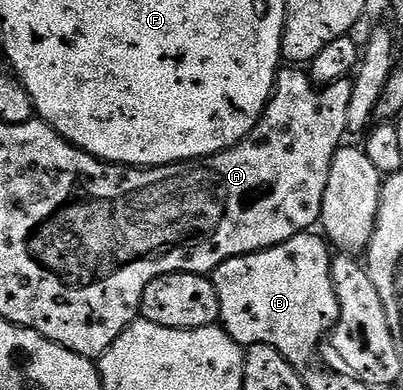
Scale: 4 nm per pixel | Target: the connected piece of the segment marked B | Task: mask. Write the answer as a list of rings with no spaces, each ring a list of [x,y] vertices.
[[[315,232],[299,233],[294,235],[294,239],[286,239],[286,243],[275,245],[269,249],[264,249],[260,253],[248,253],[245,257],[235,257],[234,259],[226,259],[226,263],[222,263],[210,274],[212,286],[218,291],[218,303],[220,304],[220,320],[219,324],[225,331],[233,337],[241,347],[250,345],[269,345],[278,350],[282,356],[287,359],[295,369],[307,371],[312,365],[312,356],[316,353],[316,344],[320,340],[327,338],[332,330],[336,328],[336,320],[340,318],[340,304],[338,303],[338,295],[336,294],[336,286],[332,283],[332,258],[333,254],[328,253],[330,245],[323,236],[317,235]]]

